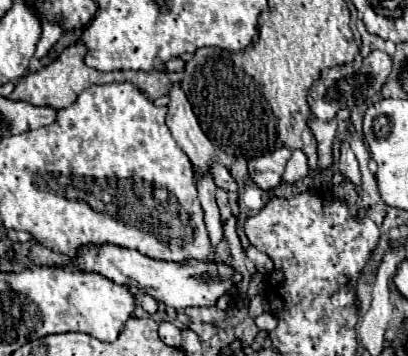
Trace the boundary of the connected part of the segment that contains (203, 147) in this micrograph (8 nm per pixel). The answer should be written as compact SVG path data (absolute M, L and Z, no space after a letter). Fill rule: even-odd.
M173 83L169 93L169 113L167 113L167 127L171 129L177 145L187 153L193 167L199 171L209 171L209 165L215 157L215 145L207 139L199 121L187 101L187 95L181 83Z

